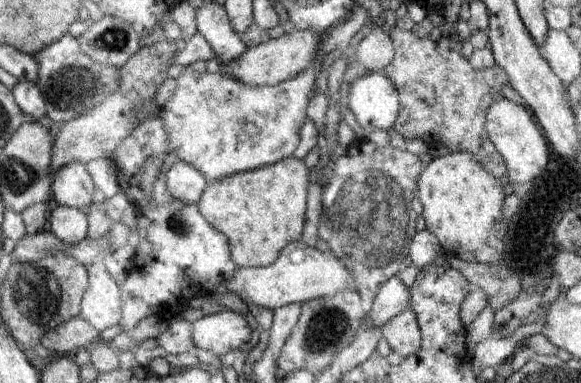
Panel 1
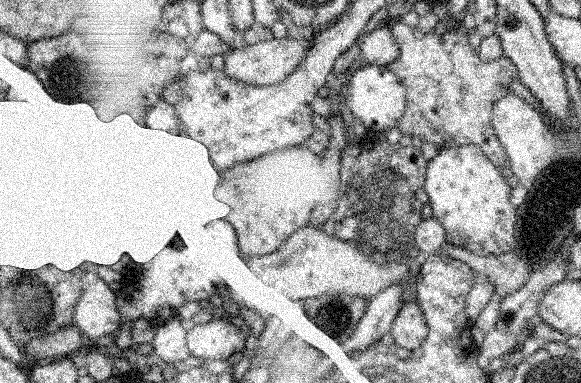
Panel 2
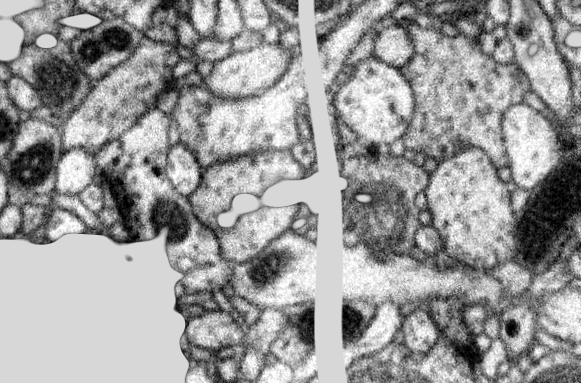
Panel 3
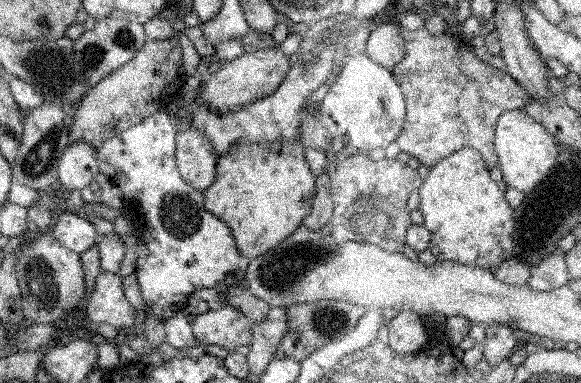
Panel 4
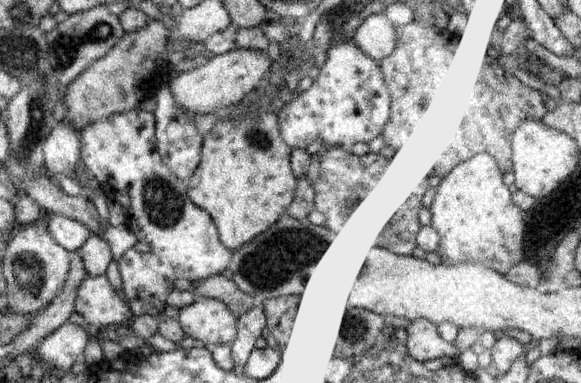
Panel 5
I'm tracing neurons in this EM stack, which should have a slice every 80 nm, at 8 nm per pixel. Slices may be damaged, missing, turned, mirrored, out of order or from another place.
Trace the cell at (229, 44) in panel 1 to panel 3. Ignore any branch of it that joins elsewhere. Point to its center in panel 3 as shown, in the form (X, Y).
(204, 7)

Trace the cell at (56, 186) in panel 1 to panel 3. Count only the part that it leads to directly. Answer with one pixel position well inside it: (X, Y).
(77, 168)

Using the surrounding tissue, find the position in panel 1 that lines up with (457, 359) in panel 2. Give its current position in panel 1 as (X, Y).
(451, 367)

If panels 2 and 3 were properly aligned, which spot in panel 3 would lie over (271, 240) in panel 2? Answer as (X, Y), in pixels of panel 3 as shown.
(252, 249)

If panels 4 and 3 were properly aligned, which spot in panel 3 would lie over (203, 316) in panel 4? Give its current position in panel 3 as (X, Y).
(195, 317)

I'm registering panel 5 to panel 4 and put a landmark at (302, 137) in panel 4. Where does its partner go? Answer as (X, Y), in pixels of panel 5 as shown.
(284, 129)

